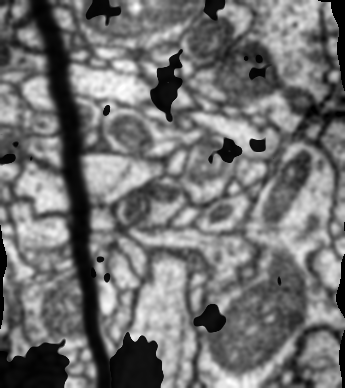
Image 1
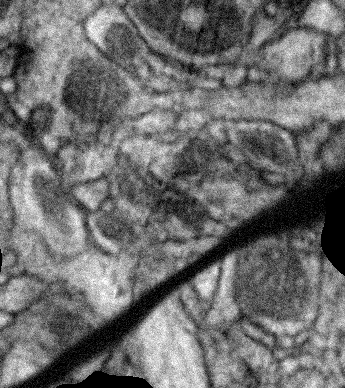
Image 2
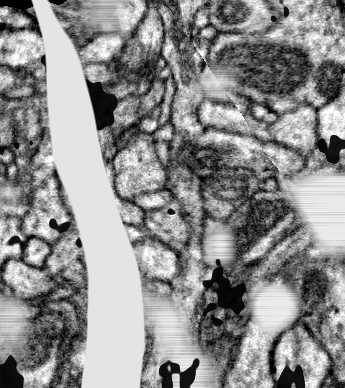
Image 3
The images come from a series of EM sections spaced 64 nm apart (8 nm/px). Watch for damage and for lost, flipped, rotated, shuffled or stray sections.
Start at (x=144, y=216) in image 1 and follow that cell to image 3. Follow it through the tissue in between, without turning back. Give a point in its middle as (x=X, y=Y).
(x=168, y=226)

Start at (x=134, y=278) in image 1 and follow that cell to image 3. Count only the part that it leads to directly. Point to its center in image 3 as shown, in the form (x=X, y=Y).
(x=158, y=262)

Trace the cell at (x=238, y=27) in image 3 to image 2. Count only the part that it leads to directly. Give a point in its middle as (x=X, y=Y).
(x=109, y=28)

